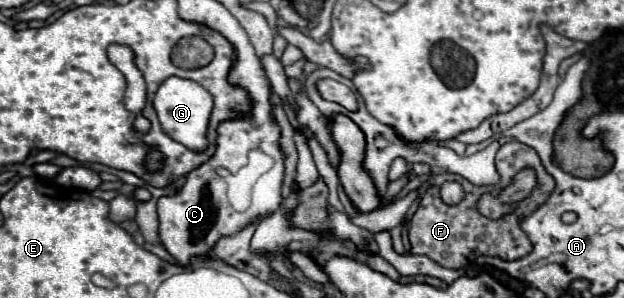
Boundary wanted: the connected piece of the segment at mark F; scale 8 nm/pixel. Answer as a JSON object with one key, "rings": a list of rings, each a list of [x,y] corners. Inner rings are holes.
{"rings":[[[440,173],[438,177],[432,177],[430,189],[422,197],[418,211],[414,213],[414,217],[408,223],[408,237],[410,237],[410,245],[412,245],[410,253],[426,255],[426,257],[434,259],[436,263],[440,263],[442,267],[450,267],[450,269],[460,269],[468,263],[468,259],[474,259],[478,255],[500,257],[506,261],[516,261],[516,259],[522,259],[524,255],[528,255],[532,251],[532,243],[526,237],[526,233],[522,229],[518,229],[518,221],[520,221],[518,205],[514,207],[512,213],[504,215],[498,221],[488,219],[488,217],[480,215],[476,209],[478,199],[486,191],[498,193],[498,189],[494,189],[494,185],[476,187],[470,181],[466,181],[464,177],[458,177],[452,173]],[[444,181],[458,181],[464,187],[466,197],[462,203],[452,205],[452,207],[444,205],[444,201],[440,199],[440,185]]]}

